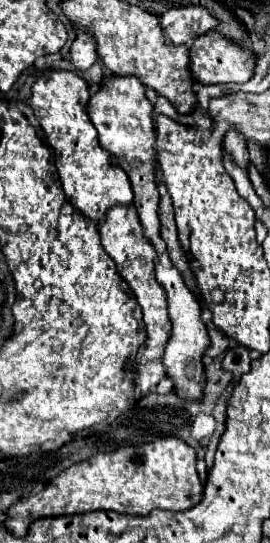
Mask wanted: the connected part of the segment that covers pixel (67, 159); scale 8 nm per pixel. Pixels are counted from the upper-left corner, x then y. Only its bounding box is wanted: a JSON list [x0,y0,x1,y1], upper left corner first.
[29,71,133,221]

